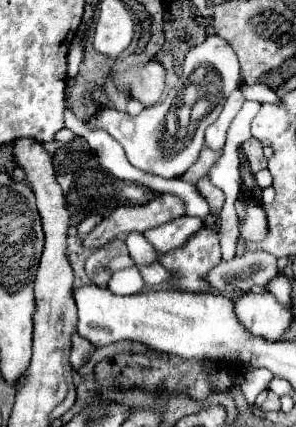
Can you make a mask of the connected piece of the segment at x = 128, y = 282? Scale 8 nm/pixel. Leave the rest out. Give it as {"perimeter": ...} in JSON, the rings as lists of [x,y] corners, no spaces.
{"perimeter":[[[137,267],[121,269],[111,277],[109,289],[115,291],[117,295],[135,295],[135,293],[143,291],[143,277]]]}

